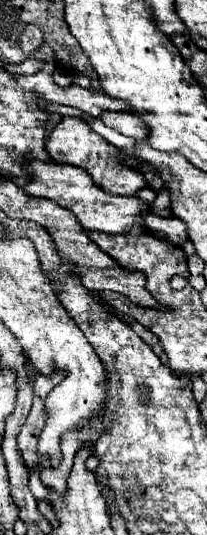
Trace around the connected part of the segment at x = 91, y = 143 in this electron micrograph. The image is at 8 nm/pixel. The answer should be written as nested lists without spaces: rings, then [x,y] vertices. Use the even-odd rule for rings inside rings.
[[[62,118],[56,124],[56,128],[52,130],[50,138],[46,140],[46,152],[58,164],[72,164],[72,166],[86,170],[92,176],[94,184],[100,186],[108,194],[134,196],[136,192],[140,192],[146,186],[142,172],[136,172],[136,170],[130,170],[128,166],[124,166],[120,162],[120,154],[118,154],[116,146],[108,144],[102,136],[98,136],[90,128],[90,124],[86,124],[80,118]]]

